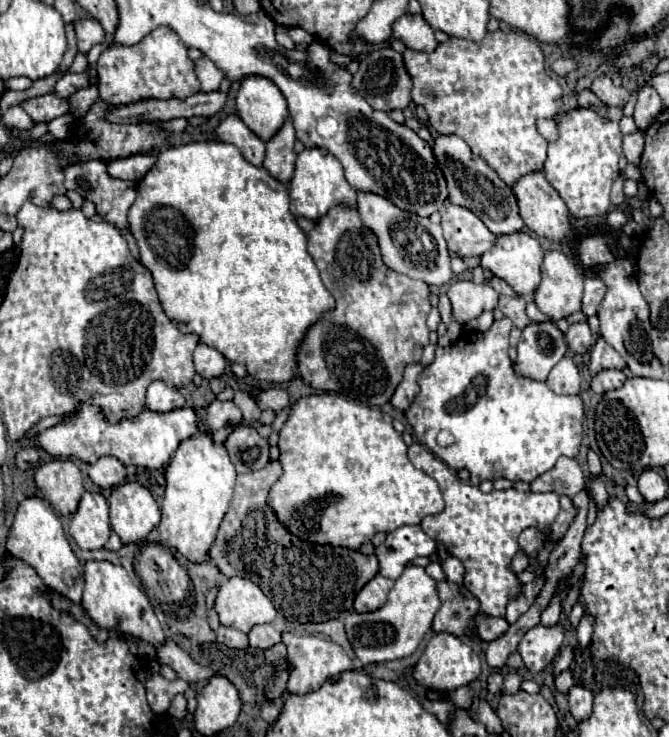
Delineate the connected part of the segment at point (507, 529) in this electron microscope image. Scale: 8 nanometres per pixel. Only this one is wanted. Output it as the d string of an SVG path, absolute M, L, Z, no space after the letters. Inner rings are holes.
M416 441L408 447L408 457L416 469L422 469L438 481L446 501L444 511L424 517L420 527L428 537L444 543L446 549L462 561L466 569L464 587L480 601L480 613L502 617L506 605L522 595L522 583L512 571L512 559L520 551L520 531L536 527L542 533L548 533L560 513L560 497L556 493L520 493L516 489L482 493L478 487L462 483L446 463Z

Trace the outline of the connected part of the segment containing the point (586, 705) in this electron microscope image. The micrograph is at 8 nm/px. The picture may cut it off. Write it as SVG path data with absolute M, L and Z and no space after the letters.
M574 685L568 693L568 701L570 701L570 711L574 715L576 721L584 721L586 717L590 717L592 713L592 691L586 689L584 685Z

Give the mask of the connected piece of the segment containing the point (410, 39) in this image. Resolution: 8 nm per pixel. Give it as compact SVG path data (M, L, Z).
M404 13L400 19L396 19L394 27L392 27L392 37L402 41L408 49L414 51L434 51L436 49L436 39L434 39L434 31L432 27L424 21L422 15L412 15L412 13Z

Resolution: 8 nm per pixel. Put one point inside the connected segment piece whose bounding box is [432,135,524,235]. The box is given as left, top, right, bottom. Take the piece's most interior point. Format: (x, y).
(472, 183)

